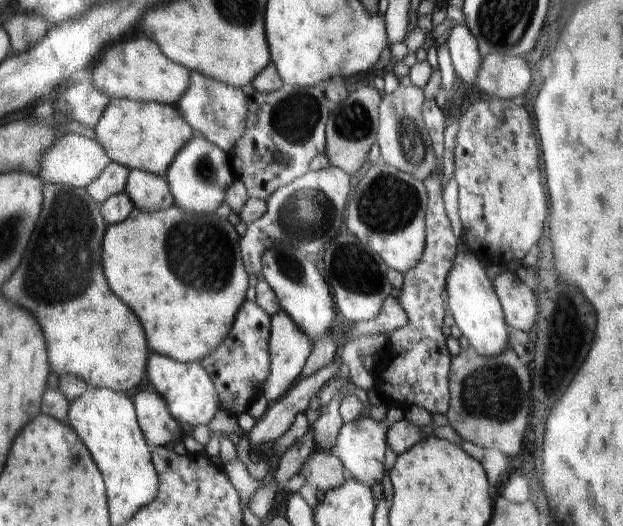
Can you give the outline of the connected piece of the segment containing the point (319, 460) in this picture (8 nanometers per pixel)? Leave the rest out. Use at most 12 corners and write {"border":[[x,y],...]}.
{"border":[[317,448],[298,474],[299,494],[314,510],[317,490],[341,486],[342,462]]}

